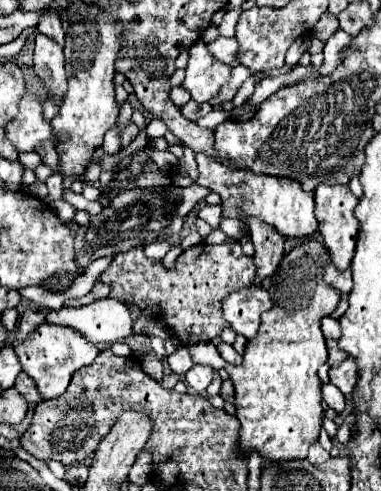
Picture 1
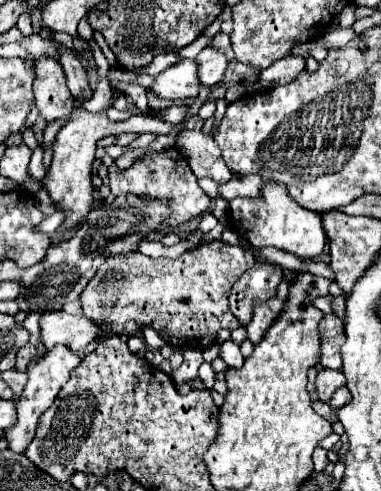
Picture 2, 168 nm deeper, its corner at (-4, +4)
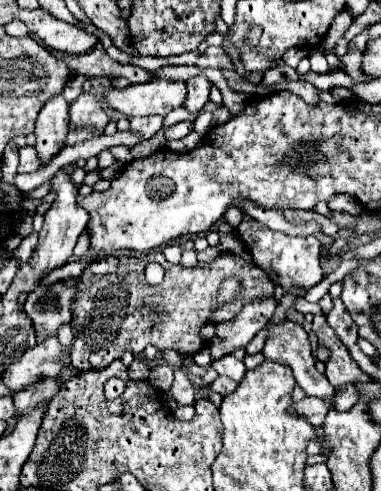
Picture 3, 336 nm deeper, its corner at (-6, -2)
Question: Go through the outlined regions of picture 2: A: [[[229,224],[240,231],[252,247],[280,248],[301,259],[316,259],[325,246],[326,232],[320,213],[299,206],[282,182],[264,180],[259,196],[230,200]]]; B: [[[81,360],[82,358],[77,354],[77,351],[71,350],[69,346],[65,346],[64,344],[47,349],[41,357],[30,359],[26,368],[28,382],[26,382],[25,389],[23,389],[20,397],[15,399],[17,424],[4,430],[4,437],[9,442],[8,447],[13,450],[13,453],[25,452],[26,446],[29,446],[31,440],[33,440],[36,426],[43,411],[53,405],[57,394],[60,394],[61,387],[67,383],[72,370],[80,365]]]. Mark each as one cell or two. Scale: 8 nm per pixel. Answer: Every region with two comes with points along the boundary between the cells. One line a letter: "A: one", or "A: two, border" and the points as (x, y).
A: one
B: one

